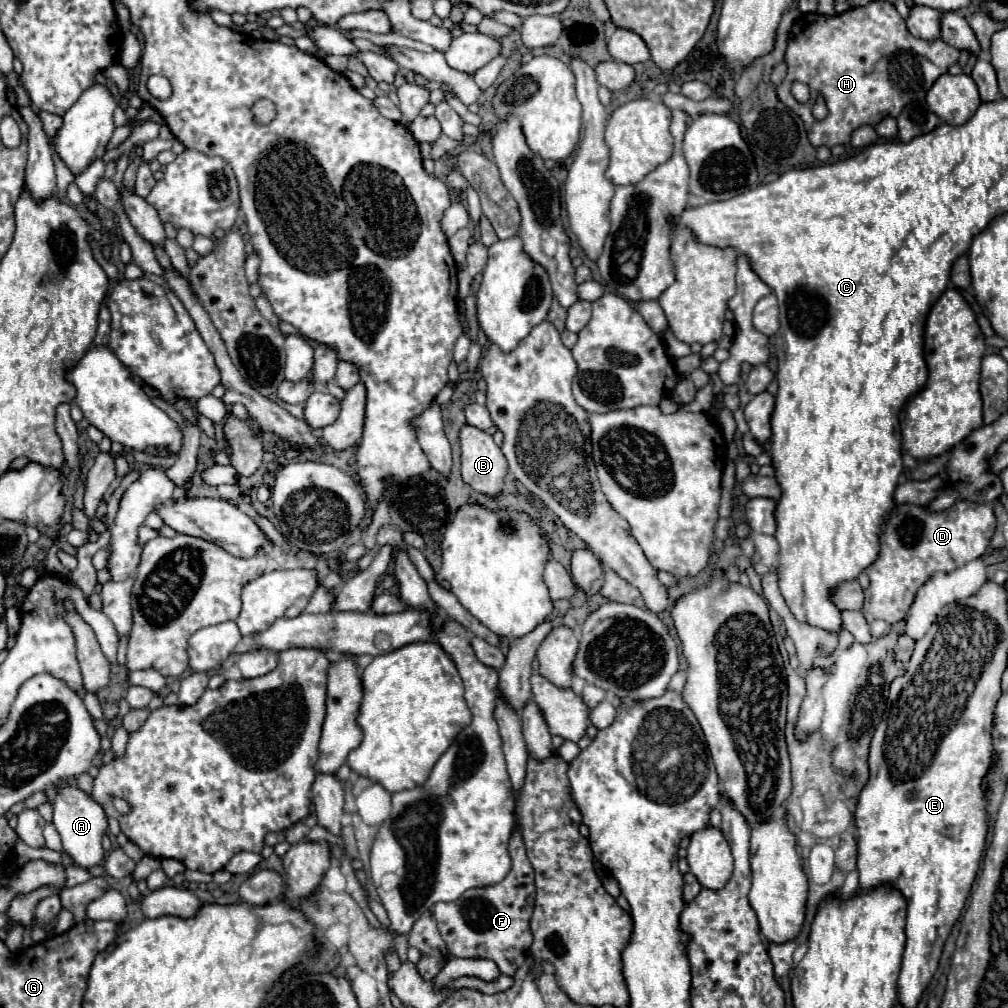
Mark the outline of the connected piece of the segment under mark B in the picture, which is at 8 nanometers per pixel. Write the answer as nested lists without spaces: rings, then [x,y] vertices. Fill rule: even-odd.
[[[464,424],[458,438],[462,452],[462,480],[486,496],[502,492],[502,478],[508,474],[508,462],[492,436]]]

